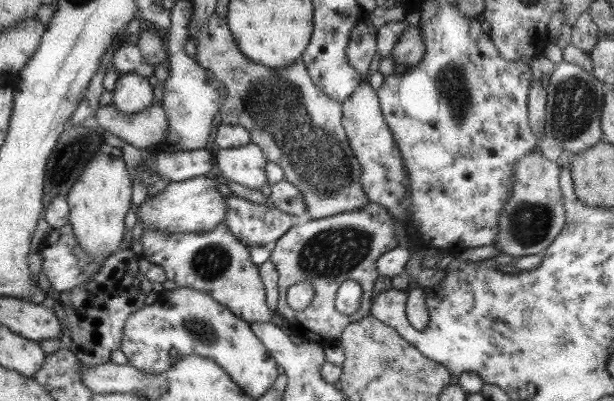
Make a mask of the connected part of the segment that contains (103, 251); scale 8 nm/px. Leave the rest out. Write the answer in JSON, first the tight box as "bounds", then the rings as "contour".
{"bounds":[66,149,131,263],"contour":[[[106,149],[94,152],[66,195],[68,223],[81,252],[94,263],[101,263],[115,250],[123,236],[123,217],[129,210],[131,179],[122,158],[111,156]]]}

